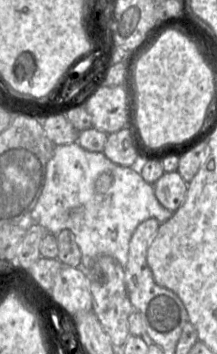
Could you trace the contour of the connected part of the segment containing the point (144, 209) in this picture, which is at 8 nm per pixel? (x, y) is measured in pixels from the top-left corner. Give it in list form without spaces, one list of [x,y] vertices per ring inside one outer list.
[[[77,142],[66,145],[58,145],[54,147],[52,158],[49,160],[46,166],[46,174],[44,186],[42,188],[42,192],[38,198],[38,201],[34,207],[34,209],[29,213],[29,223],[37,223],[42,226],[47,233],[58,234],[64,229],[70,230],[74,236],[77,245],[81,251],[82,259],[80,268],[84,269],[85,265],[89,265],[94,259],[99,256],[108,255],[115,258],[125,270],[125,265],[128,260],[129,253],[129,243],[130,239],[140,223],[150,218],[156,219],[158,222],[163,223],[170,219],[173,215],[173,212],[165,209],[157,200],[153,185],[147,183],[139,173],[138,167],[125,167],[120,166],[112,161],[110,161],[103,152],[89,152],[83,149]]]

